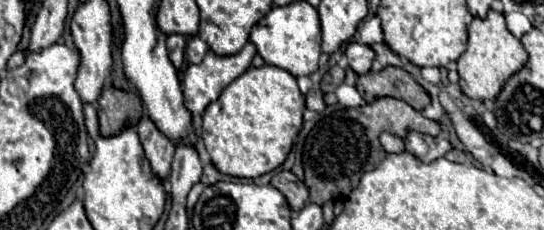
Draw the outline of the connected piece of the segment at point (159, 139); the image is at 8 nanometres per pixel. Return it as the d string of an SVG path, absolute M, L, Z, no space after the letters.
M149 117L141 119L137 133L139 133L139 141L143 145L145 157L151 165L151 173L157 179L165 181L169 177L169 171L171 171L175 145L165 135L161 135L161 131L153 125L153 121Z

